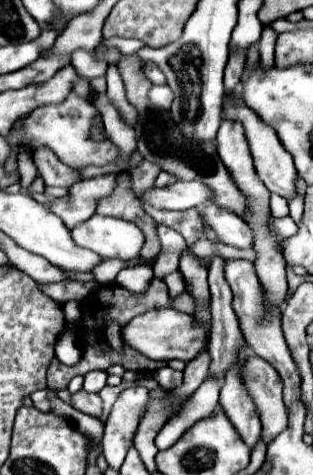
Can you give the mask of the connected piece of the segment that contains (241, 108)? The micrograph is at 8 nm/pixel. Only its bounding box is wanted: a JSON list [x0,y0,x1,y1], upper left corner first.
[223,94,297,198]

